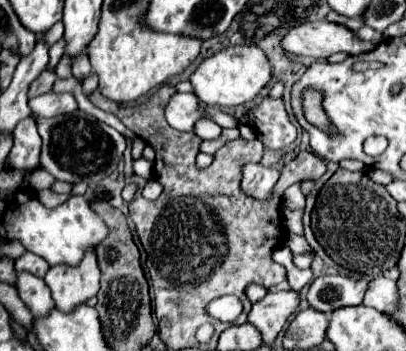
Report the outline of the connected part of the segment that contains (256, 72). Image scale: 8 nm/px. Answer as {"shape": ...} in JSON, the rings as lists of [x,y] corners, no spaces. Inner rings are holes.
{"shape":[[[229,46],[199,64],[191,76],[195,96],[207,106],[241,106],[251,102],[273,78],[273,66],[257,46]]]}

